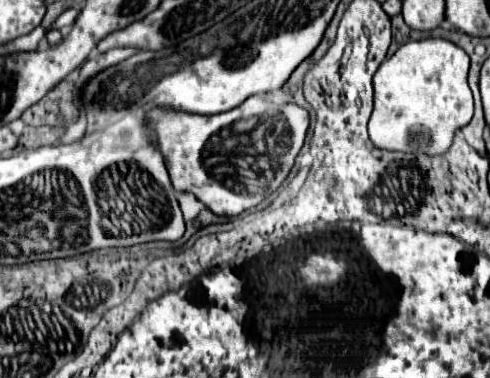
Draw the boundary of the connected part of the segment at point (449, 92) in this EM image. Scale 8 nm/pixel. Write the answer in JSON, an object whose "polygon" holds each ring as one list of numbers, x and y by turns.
{"polygon":[[420,39,408,41,398,47,398,51,388,57,374,75,374,111,368,123,370,139,380,149,390,151,410,151,410,153,444,153,454,137,454,131,464,127,472,119,472,91,468,87,468,67,470,57,464,49,446,39]]}

